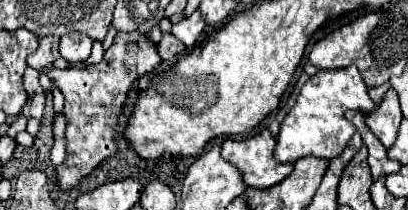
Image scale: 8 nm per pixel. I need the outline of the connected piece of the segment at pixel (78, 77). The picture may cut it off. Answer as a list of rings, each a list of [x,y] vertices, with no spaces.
[[[139,31],[117,33],[113,45],[105,51],[103,61],[89,65],[85,69],[51,69],[47,75],[59,85],[65,95],[65,117],[67,117],[67,159],[57,167],[59,185],[63,191],[75,187],[79,179],[89,175],[103,159],[111,157],[117,147],[113,141],[117,117],[125,103],[125,95],[135,79],[149,73],[161,63],[157,45]]]

